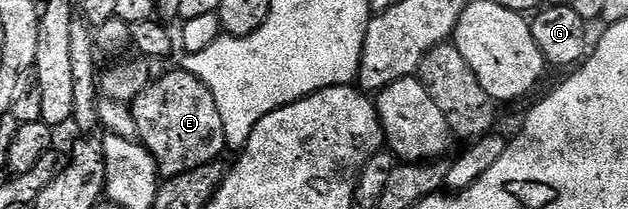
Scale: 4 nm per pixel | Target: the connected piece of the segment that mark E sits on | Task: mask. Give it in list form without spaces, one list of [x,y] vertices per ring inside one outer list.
[[[175,68],[171,74],[162,74],[144,87],[132,101],[138,138],[146,151],[154,157],[158,165],[158,173],[163,179],[175,178],[197,166],[215,161],[221,150],[227,149],[224,136],[224,124],[220,120],[220,108],[216,108],[216,100],[210,89],[187,70]]]

